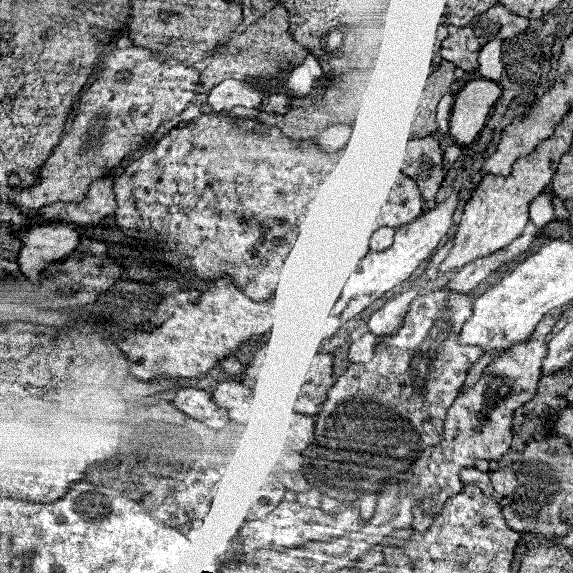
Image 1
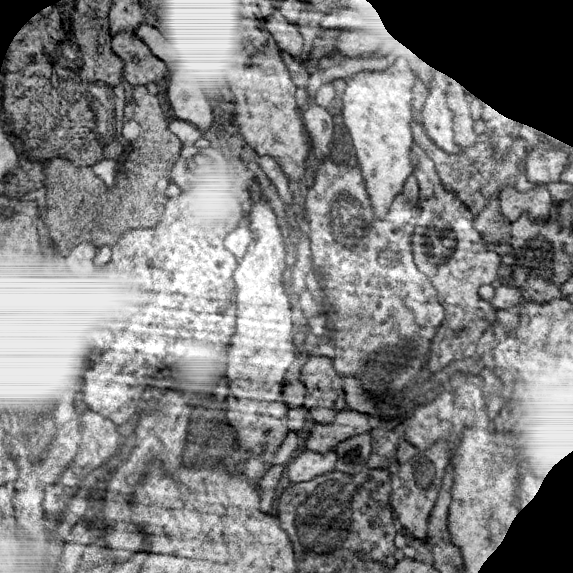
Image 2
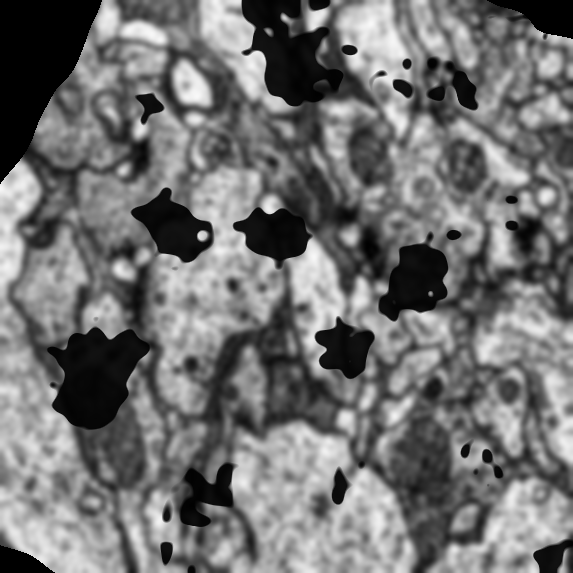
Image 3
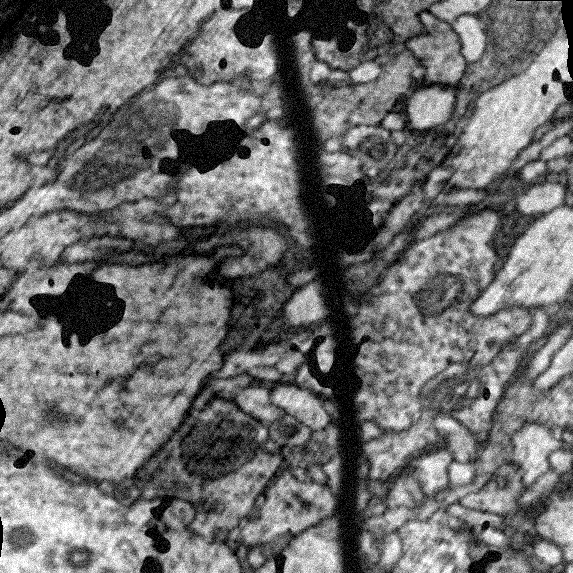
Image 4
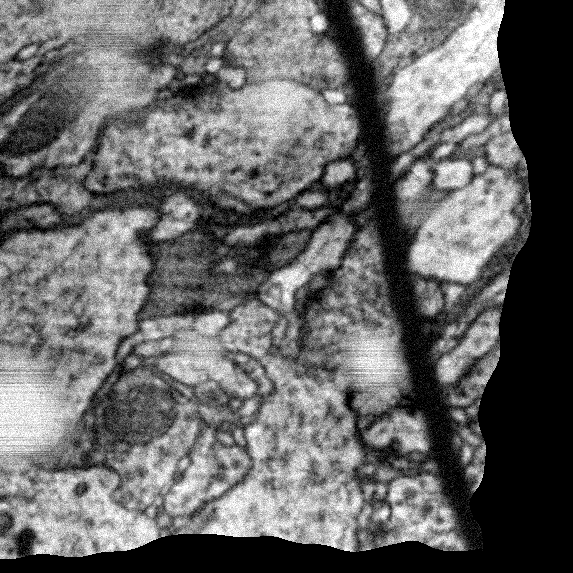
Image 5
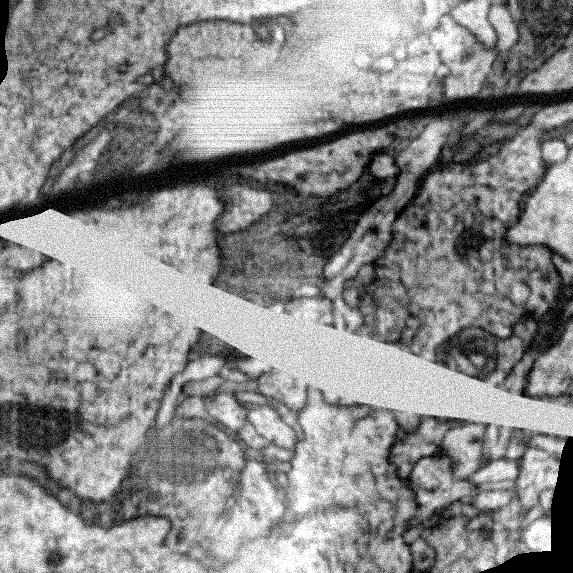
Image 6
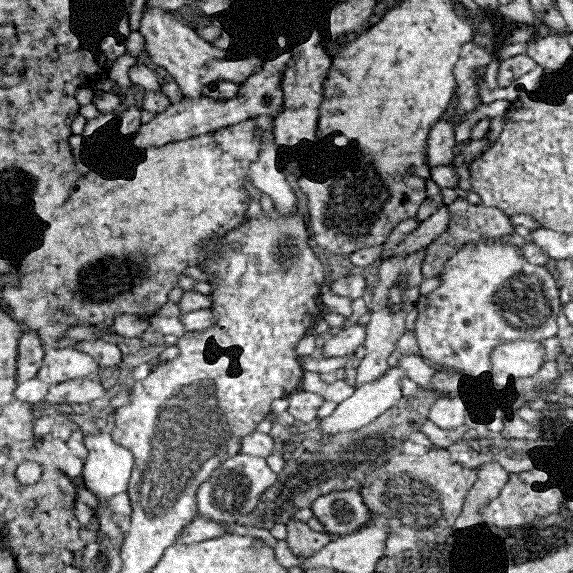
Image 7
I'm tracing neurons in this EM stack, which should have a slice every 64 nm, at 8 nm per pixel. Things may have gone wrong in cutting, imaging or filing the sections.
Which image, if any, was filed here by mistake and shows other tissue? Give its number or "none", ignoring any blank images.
7

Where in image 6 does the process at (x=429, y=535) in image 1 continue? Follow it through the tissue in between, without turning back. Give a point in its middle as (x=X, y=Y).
(x=462, y=558)

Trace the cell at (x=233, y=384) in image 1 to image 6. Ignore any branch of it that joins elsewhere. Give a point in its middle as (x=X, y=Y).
(x=269, y=425)

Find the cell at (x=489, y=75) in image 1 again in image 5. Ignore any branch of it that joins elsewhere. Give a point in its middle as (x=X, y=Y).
(x=395, y=11)

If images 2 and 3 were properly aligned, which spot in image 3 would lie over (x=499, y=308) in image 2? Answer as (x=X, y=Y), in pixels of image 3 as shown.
(x=541, y=213)

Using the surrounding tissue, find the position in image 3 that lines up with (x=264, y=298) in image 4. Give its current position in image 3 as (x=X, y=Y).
(x=297, y=370)

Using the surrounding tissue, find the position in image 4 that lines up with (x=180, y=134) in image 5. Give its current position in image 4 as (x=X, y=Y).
(x=270, y=166)

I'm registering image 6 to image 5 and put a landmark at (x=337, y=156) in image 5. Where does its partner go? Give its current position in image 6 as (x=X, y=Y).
(x=378, y=156)

